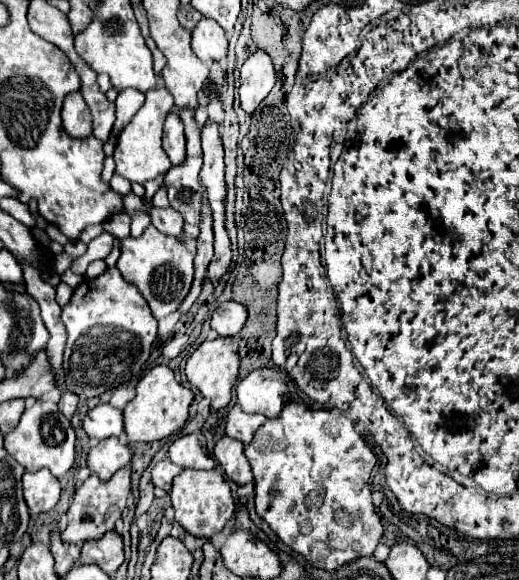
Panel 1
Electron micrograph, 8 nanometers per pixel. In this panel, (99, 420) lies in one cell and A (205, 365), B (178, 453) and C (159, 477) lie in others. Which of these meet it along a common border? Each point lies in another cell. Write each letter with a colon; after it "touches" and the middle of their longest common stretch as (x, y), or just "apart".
A: apart
B: apart
C: apart

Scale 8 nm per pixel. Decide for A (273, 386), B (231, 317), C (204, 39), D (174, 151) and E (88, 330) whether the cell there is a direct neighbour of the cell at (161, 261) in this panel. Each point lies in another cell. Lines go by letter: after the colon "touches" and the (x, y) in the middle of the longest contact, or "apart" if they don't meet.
A: apart
B: apart
C: apart
D: apart
E: touches (138, 290)

